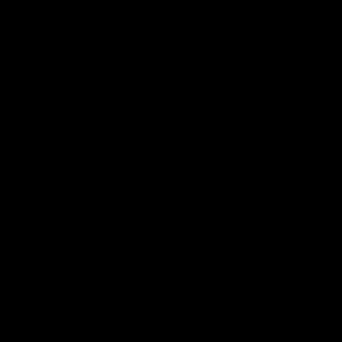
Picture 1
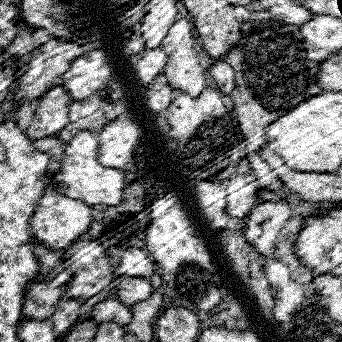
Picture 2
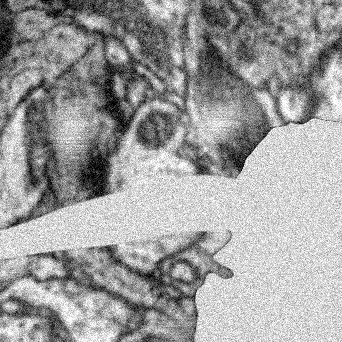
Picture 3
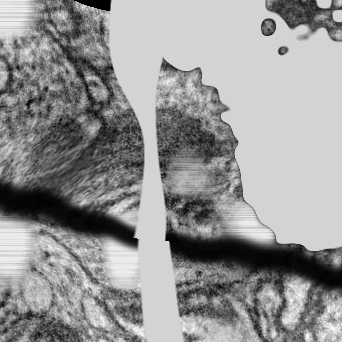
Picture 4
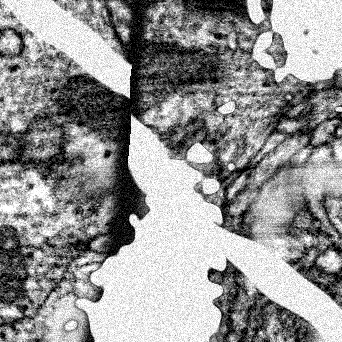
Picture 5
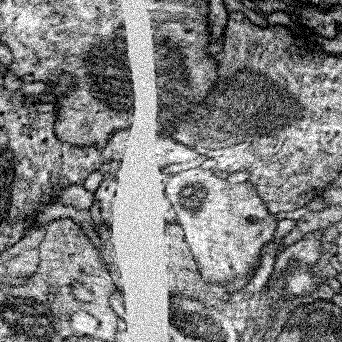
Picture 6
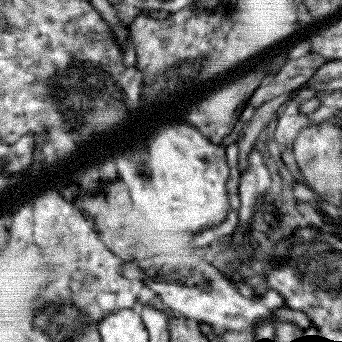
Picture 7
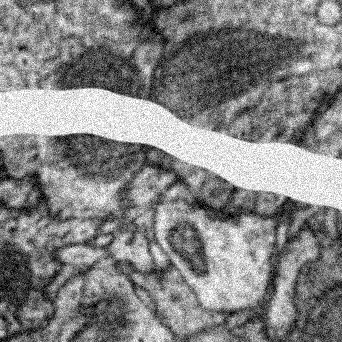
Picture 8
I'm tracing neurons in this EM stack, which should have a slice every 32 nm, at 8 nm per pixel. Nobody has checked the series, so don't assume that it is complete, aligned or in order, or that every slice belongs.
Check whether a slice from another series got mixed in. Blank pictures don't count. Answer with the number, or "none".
2

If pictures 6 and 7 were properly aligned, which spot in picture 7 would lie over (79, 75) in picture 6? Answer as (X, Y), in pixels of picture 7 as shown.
(58, 118)

